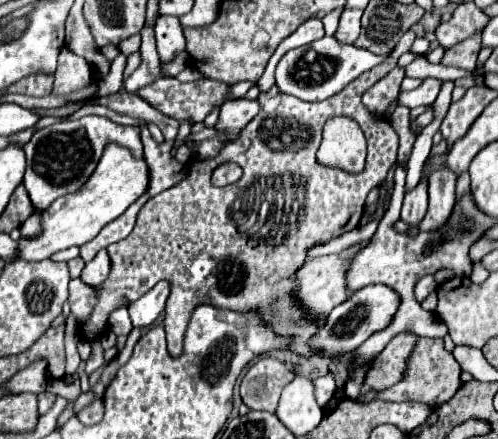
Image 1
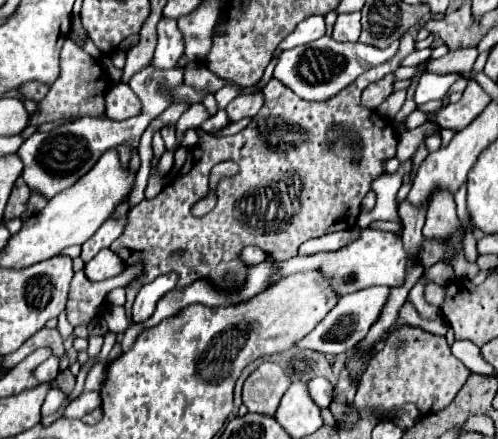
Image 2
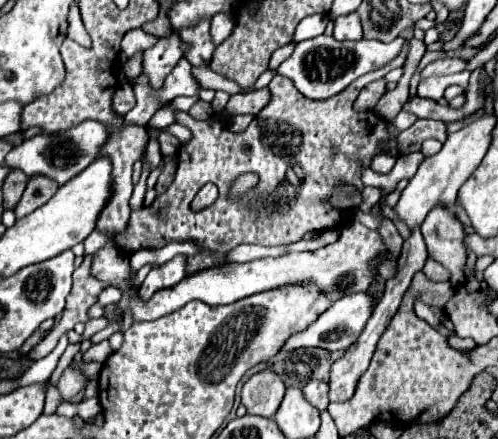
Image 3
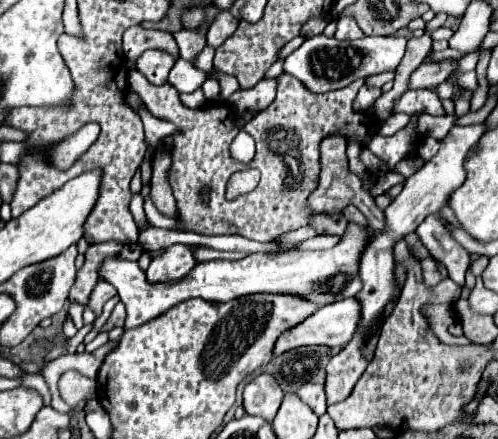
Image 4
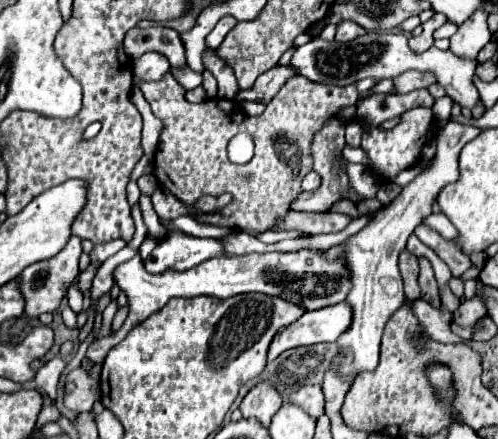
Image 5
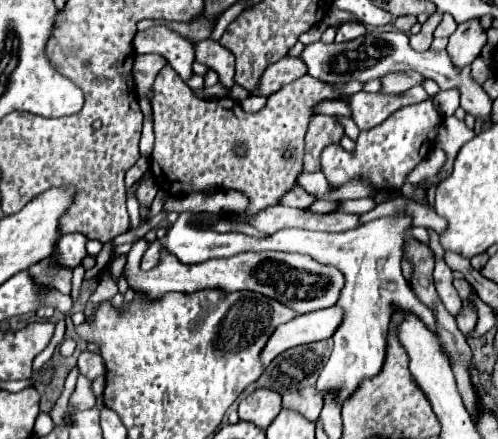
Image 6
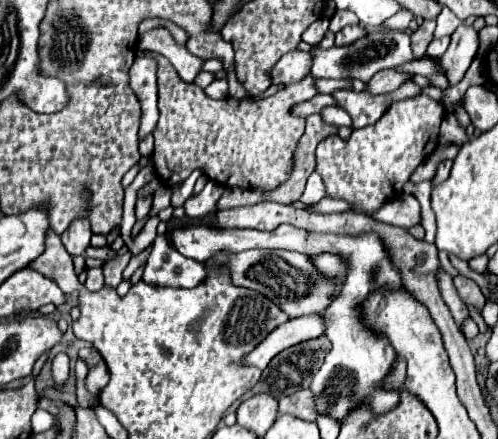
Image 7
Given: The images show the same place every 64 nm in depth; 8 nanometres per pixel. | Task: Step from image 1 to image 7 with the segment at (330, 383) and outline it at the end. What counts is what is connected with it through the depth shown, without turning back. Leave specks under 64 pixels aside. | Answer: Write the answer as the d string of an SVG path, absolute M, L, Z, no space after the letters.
M298 390L296 394L292 394L292 398L282 396L280 398L280 414L292 414L298 416L302 420L314 422L318 412L316 412L316 398L312 396L312 390Z

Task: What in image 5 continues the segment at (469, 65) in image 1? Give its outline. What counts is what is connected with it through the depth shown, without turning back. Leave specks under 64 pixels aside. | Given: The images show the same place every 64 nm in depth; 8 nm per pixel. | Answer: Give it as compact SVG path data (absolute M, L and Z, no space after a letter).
M404 72L394 80L394 92L412 92L432 84L436 84L436 76L428 76L426 72Z

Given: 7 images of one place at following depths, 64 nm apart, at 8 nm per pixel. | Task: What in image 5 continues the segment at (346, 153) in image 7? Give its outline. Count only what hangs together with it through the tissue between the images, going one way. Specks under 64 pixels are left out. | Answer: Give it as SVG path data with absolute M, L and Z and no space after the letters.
M412 108L402 114L402 120L392 130L380 130L372 128L362 134L362 148L370 156L372 172L384 180L390 180L392 176L400 174L402 170L414 166L418 162L418 156L422 156L424 144L432 138L432 110L430 108Z

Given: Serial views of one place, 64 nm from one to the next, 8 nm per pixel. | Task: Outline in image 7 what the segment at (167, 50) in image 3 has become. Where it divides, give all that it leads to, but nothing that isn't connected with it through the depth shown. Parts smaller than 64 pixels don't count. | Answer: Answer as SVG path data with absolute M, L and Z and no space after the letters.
M136 56L130 78L132 78L132 90L136 92L140 106L142 106L142 126L140 126L140 138L154 132L154 126L158 122L158 108L156 108L156 68L158 62L150 56Z

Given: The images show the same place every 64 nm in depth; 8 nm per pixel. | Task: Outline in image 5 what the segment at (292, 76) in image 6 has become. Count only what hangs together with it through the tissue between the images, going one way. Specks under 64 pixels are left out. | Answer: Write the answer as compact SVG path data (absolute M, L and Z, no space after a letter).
M276 66L276 68L268 70L268 72L264 72L262 76L258 76L254 88L240 90L238 92L238 102L262 102L262 104L268 104L290 76L296 76L292 66Z

